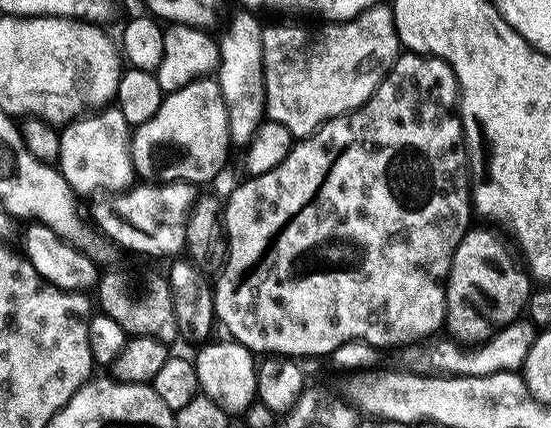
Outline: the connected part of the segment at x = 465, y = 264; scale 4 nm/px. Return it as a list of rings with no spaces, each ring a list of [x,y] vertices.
[[[471,227],[464,239],[460,239],[450,264],[450,274],[446,276],[444,329],[456,340],[463,341],[463,346],[477,347],[523,316],[532,292],[532,281],[511,253],[502,246],[496,234],[486,229]]]

